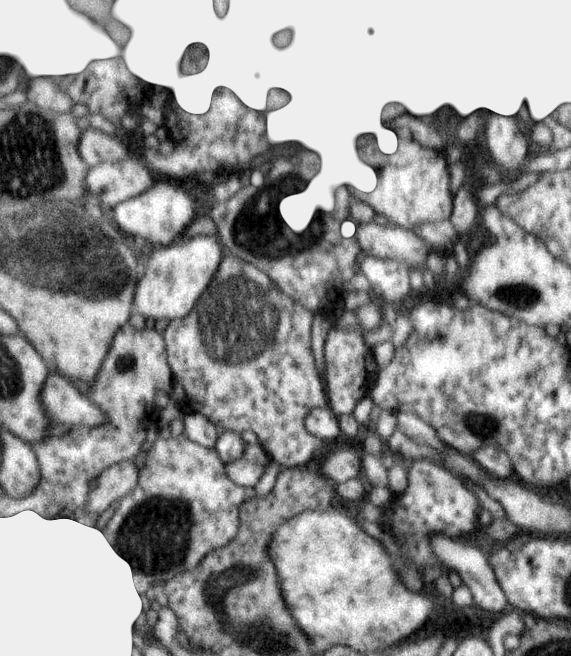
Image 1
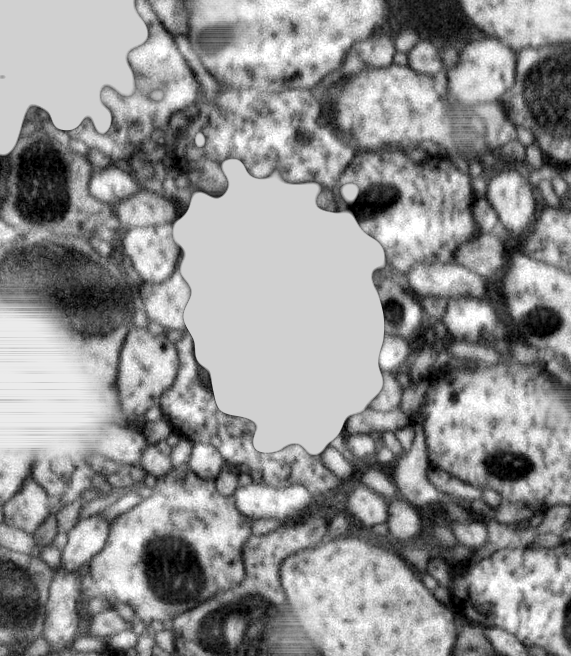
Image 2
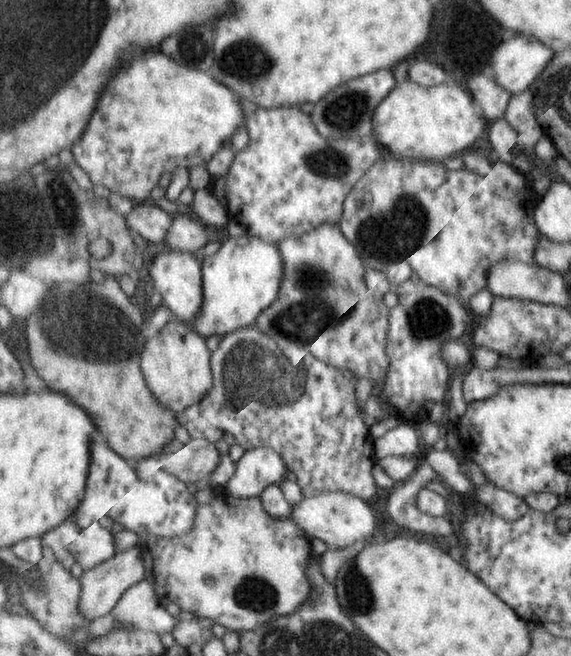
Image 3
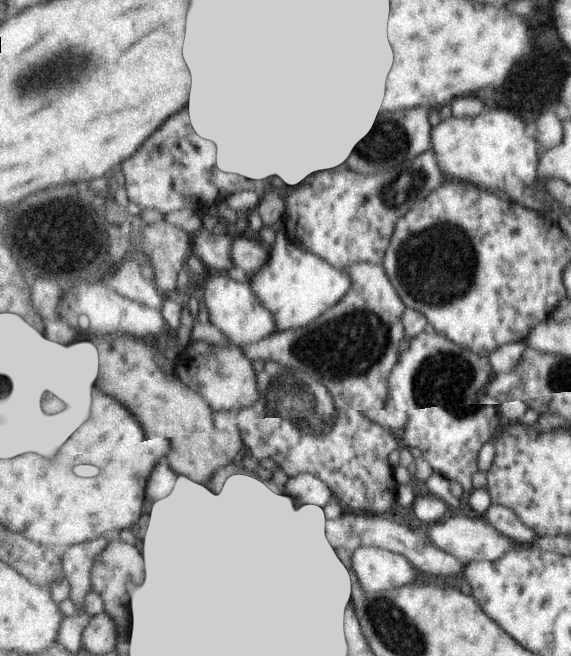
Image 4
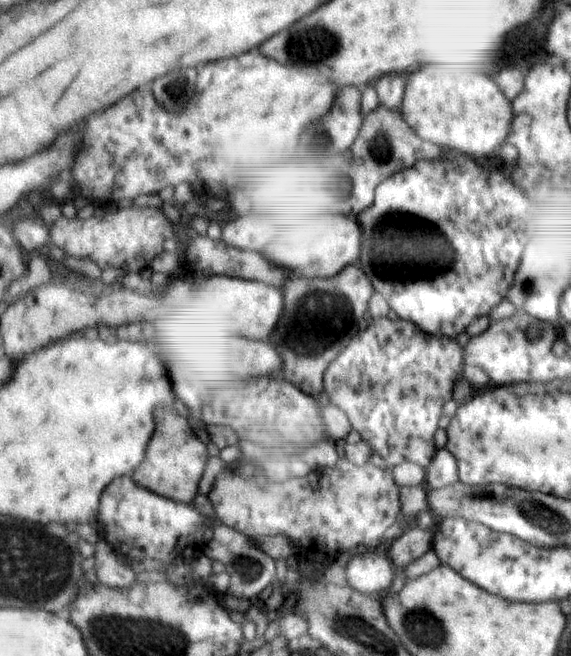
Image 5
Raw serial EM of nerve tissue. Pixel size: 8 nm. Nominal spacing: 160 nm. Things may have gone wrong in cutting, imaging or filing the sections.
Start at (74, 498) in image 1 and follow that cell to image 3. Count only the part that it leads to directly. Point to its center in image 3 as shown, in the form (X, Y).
(177, 363)

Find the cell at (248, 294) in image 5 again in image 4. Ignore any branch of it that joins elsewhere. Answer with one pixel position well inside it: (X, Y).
(233, 308)

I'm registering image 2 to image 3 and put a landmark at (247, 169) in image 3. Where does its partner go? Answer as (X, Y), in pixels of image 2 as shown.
(240, 151)

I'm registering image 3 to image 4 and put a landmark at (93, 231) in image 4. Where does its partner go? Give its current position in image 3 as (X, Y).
(59, 222)

